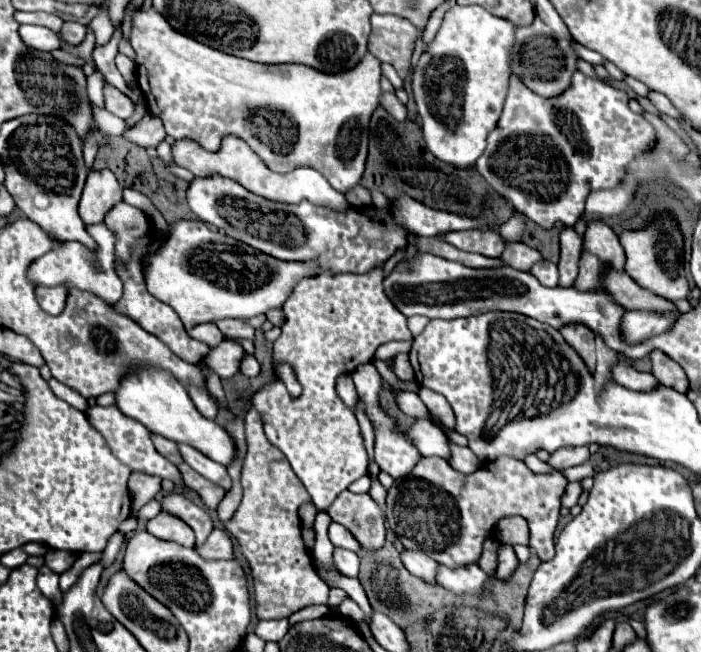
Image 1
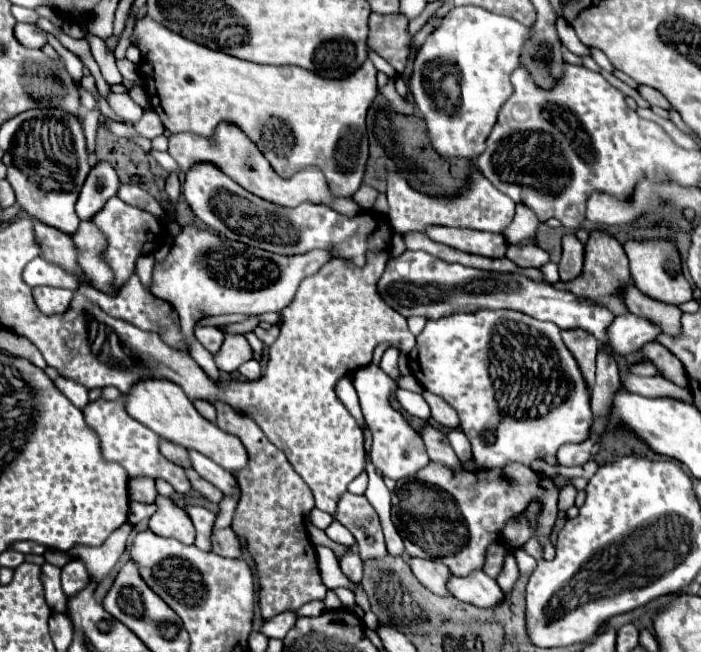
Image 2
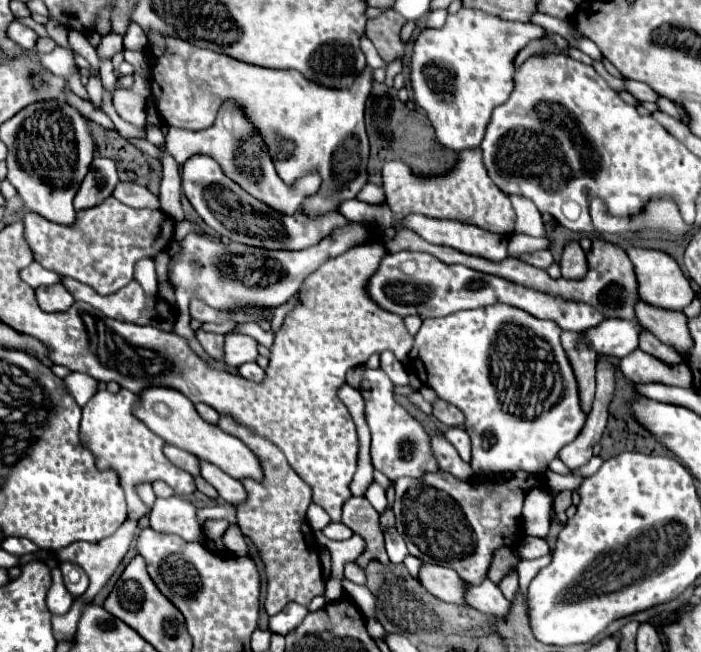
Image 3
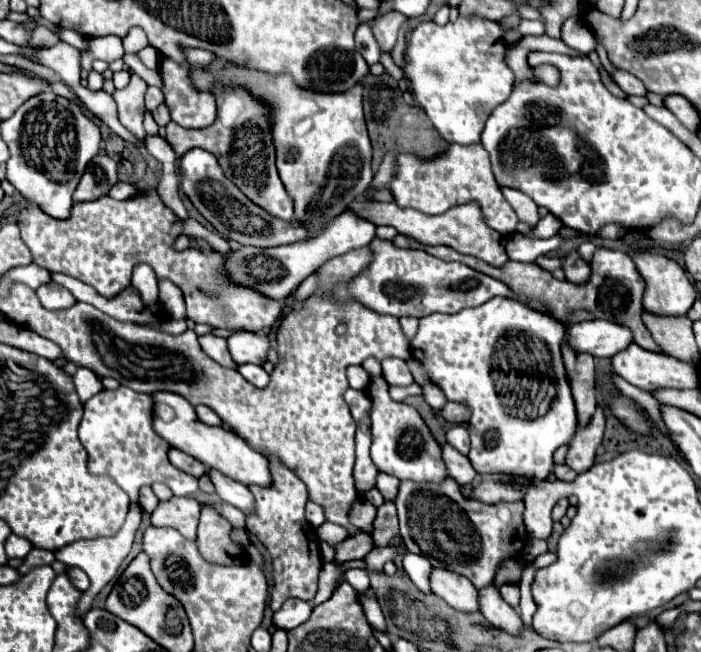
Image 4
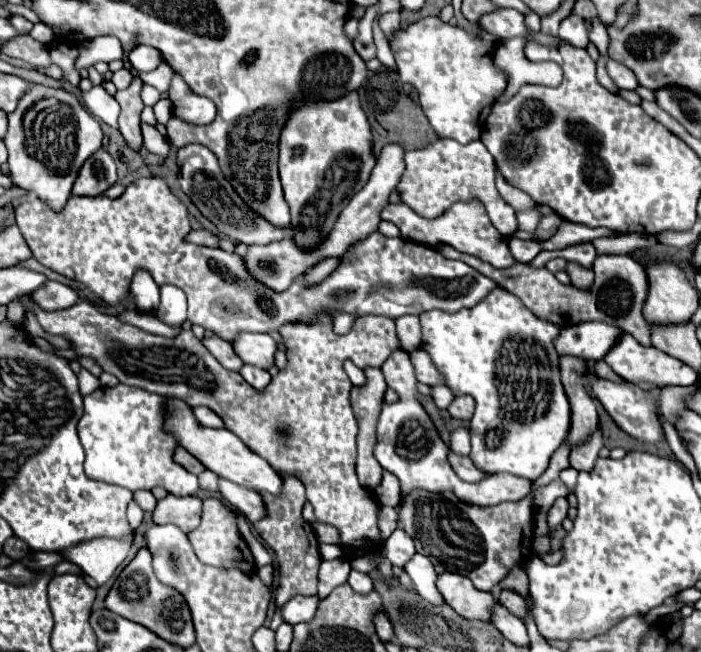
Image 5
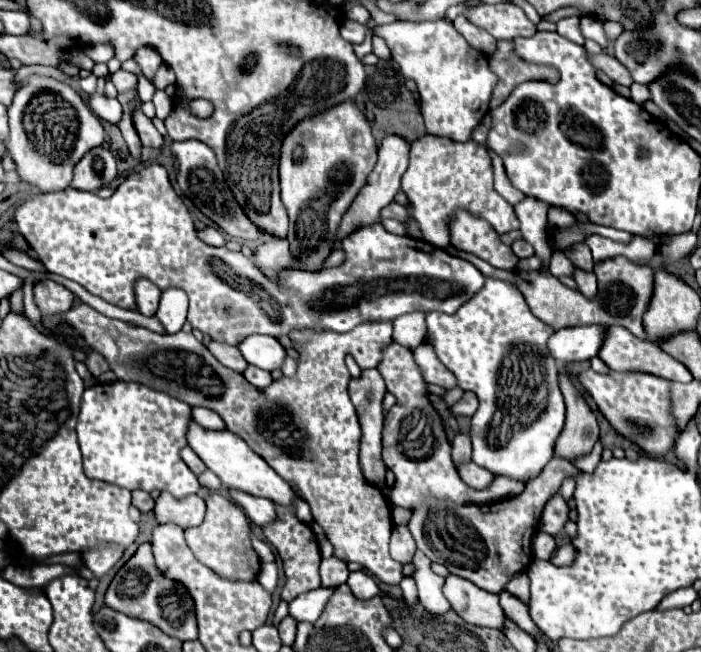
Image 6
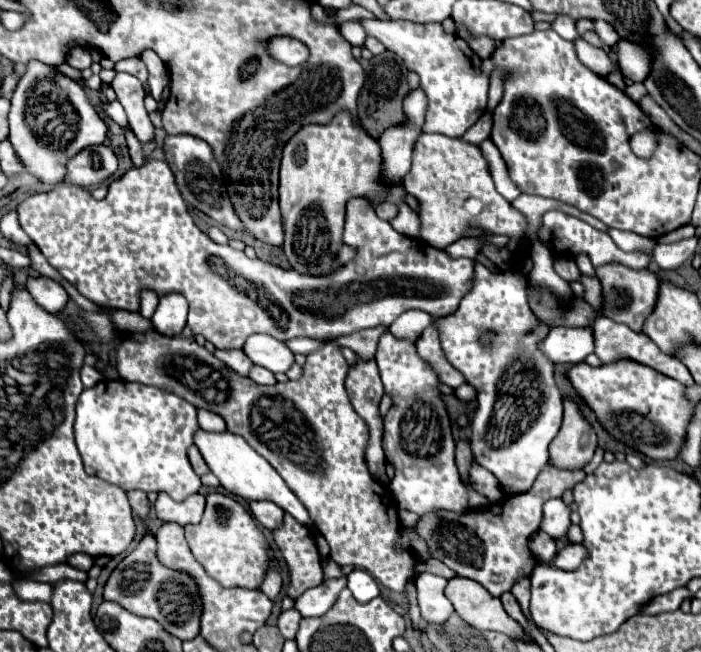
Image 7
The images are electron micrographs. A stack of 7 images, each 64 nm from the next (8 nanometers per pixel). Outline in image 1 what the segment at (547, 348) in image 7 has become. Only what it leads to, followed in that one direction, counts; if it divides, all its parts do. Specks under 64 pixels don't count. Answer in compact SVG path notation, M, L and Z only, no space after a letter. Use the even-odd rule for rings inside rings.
M630 310L626 312L622 320L622 334L628 342L640 342L646 338L652 338L656 334L662 334L674 326L674 322L680 318L678 312L644 312L644 310Z

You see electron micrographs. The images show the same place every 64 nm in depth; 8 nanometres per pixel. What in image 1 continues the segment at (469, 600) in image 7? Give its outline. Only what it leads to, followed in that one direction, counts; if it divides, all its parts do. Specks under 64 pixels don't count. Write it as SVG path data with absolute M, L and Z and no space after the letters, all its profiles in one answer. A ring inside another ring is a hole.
M402 550L400 560L402 560L402 564L406 566L406 570L408 570L408 572L412 572L414 576L424 578L426 582L434 582L434 574L436 574L438 564L436 564L432 558L424 556L424 552L416 552L416 550Z

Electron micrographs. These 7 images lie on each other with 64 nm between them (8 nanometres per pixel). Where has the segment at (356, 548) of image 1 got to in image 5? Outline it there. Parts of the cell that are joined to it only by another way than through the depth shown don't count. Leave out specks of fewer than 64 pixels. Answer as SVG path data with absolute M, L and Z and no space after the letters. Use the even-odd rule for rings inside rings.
M316 522L316 524L312 524L312 526L314 526L320 542L340 544L340 532L338 532L338 528L334 528L334 526L330 526L330 524L322 524L322 522Z

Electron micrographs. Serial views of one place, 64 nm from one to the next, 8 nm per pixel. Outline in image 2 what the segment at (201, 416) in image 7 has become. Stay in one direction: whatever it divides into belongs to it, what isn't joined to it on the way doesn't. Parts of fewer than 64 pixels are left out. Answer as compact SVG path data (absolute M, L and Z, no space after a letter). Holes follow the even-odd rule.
M196 400L194 406L196 406L196 410L198 410L206 420L210 420L210 422L216 420L216 410L214 410L214 406L212 406L210 402L206 402L206 400Z

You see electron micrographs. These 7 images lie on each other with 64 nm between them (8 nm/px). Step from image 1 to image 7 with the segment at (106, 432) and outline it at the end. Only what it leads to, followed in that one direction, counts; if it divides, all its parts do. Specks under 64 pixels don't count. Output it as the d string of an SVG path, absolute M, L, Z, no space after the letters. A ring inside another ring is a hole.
M102 380L86 388L76 406L75 442L88 476L98 476L124 490L166 492L178 502L202 486L186 456L196 430L198 420L192 404L144 384Z

